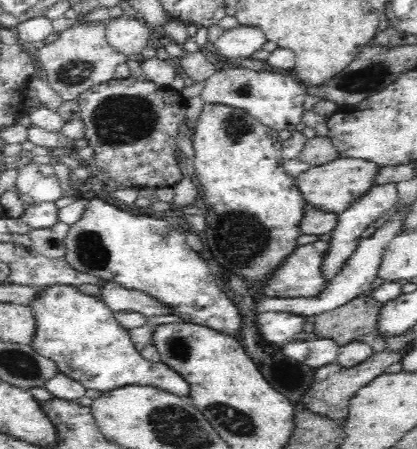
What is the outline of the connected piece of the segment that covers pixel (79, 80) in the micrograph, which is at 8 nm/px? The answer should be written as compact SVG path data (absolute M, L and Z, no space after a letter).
M74 25L60 33L48 45L38 50L41 70L48 76L46 82L60 101L78 100L80 95L95 88L95 85L107 83L114 79L116 67L127 61L127 58L115 51L106 40L106 28L102 25Z

